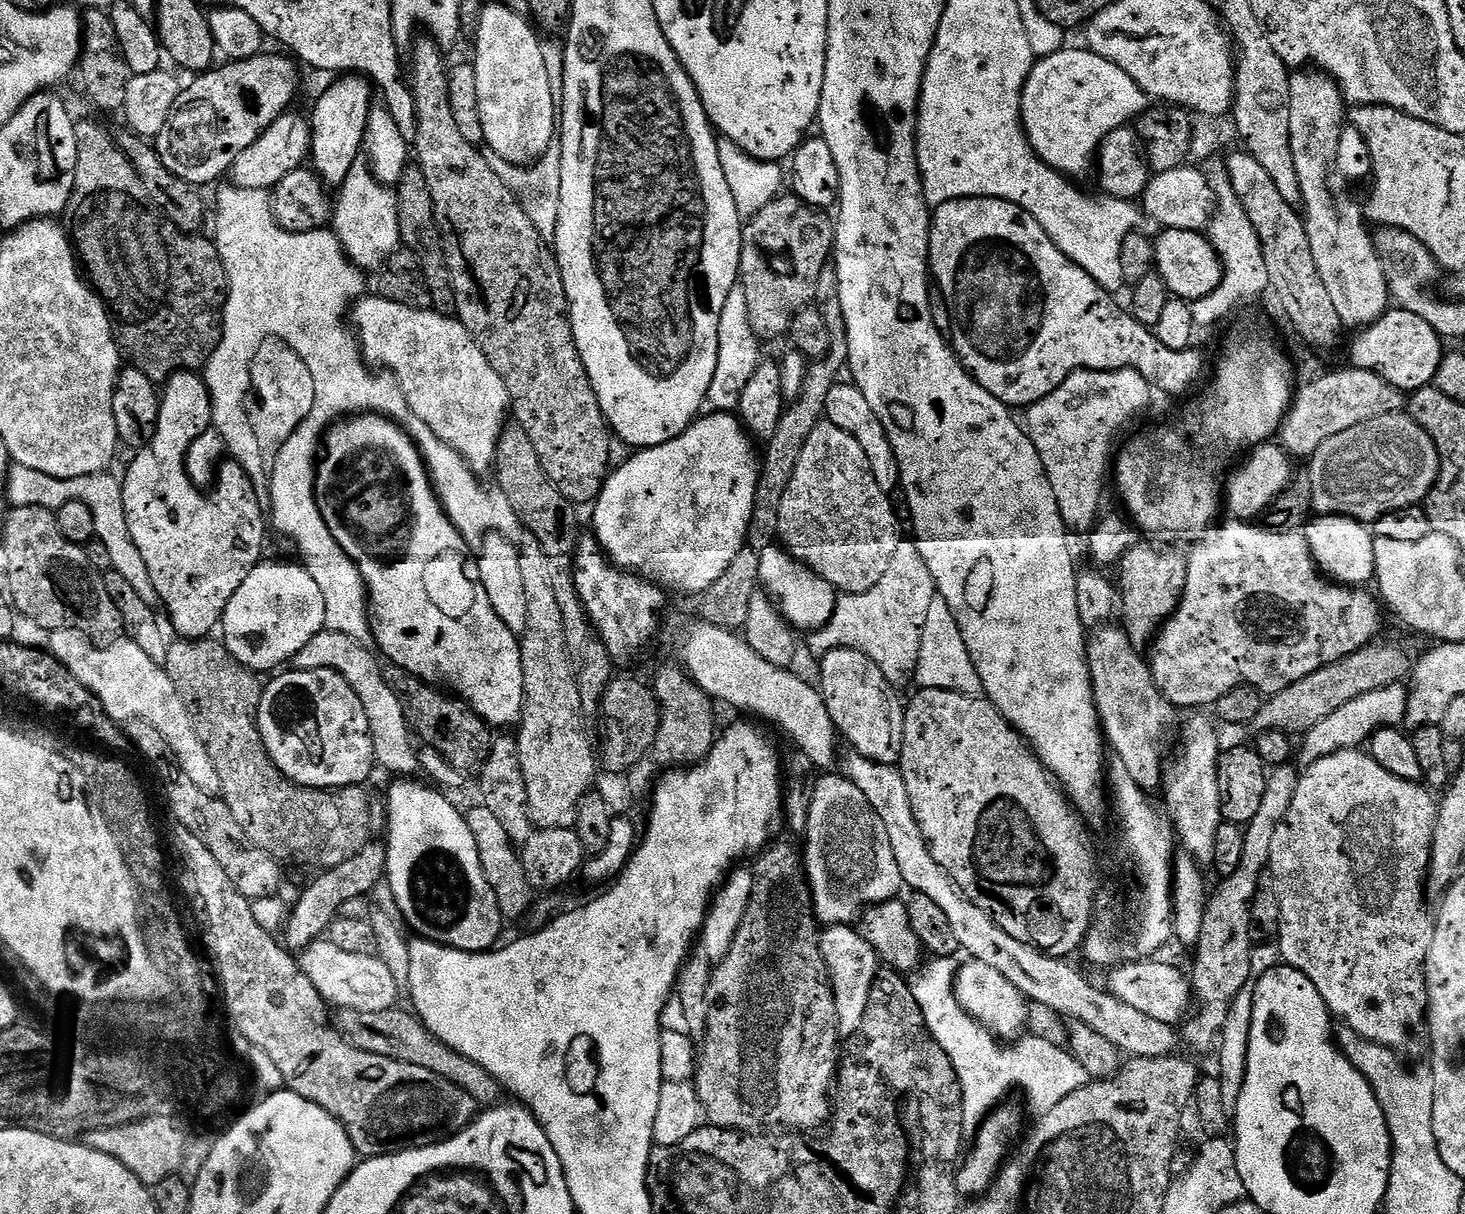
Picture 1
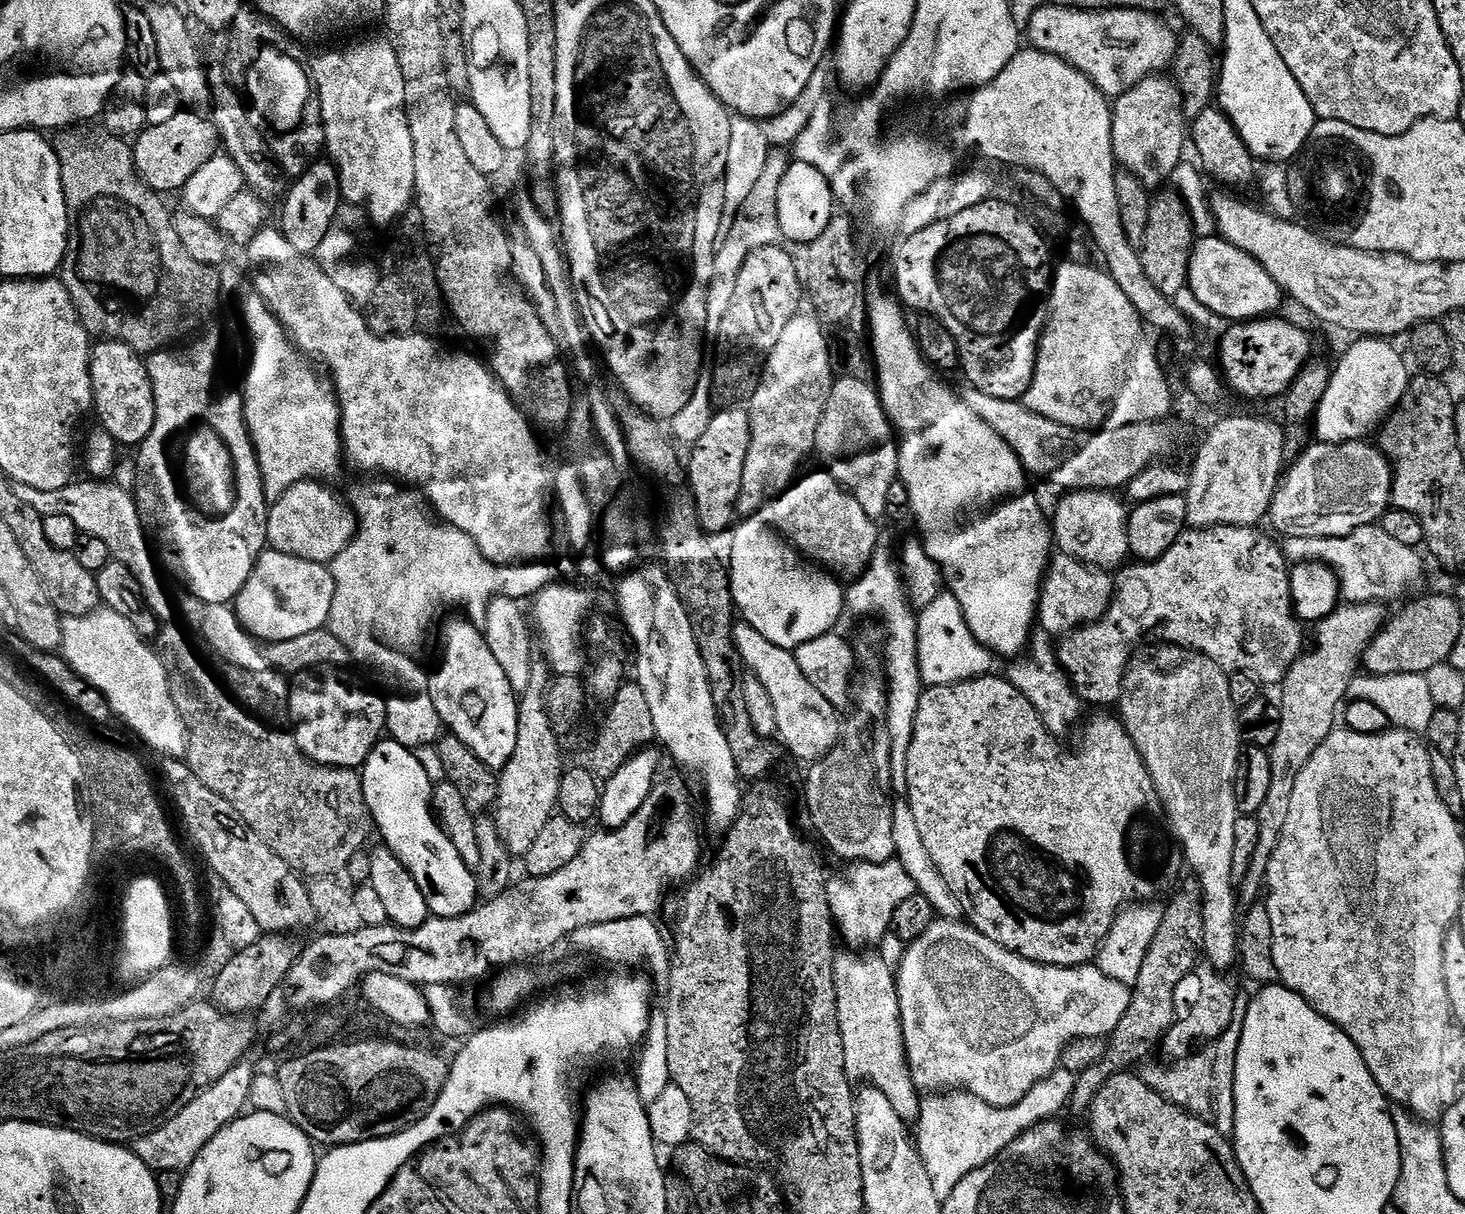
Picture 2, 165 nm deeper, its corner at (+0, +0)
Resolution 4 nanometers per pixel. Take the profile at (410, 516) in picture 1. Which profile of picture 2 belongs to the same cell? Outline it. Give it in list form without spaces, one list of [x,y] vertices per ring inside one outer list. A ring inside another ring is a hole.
[[[459,619],[443,621],[445,624],[440,632],[440,648],[444,651],[444,657],[436,669],[431,669],[428,693],[434,702],[434,710],[438,710],[441,725],[451,735],[457,736],[466,747],[474,750],[474,754],[478,754],[478,758],[482,758],[488,768],[501,770],[510,762],[510,758],[514,758],[514,746],[518,746],[518,693],[512,689],[510,678],[506,678],[502,666],[498,666],[494,659],[490,646],[484,641],[483,631],[467,619]]]

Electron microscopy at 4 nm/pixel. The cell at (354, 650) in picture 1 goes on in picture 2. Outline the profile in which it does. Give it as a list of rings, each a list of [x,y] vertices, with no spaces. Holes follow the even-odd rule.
[[[73,482],[62,490],[34,490],[25,484],[16,484],[15,490],[18,498],[22,498],[22,502],[26,502],[26,506],[34,506],[34,510],[38,510],[40,516],[66,514],[72,519],[76,529],[85,537],[93,536],[94,539],[101,540],[105,550],[109,552],[107,555],[113,560],[122,562],[122,566],[126,566],[126,570],[130,570],[130,574],[134,574],[137,589],[148,611],[164,622],[171,621],[168,619],[177,612],[185,620],[183,623],[201,641],[204,639],[217,652],[215,655],[223,663],[233,664],[242,670],[251,672],[278,672],[281,674],[289,674],[288,672],[299,674],[319,669],[321,666],[349,663],[350,657],[342,646],[342,642],[338,642],[334,638],[334,634],[327,630],[301,634],[299,638],[290,638],[286,642],[269,644],[267,640],[258,640],[251,636],[241,626],[240,619],[236,617],[235,607],[202,602],[191,594],[185,595],[185,600],[180,600],[175,604],[168,597],[168,592],[164,589],[163,582],[160,581],[161,569],[154,559],[153,549],[152,552],[148,549],[149,537],[146,535],[144,525],[140,523],[140,511],[136,508],[133,493],[129,489],[127,492],[126,489],[119,488],[116,484],[108,484],[112,482],[88,483],[92,484]]]

